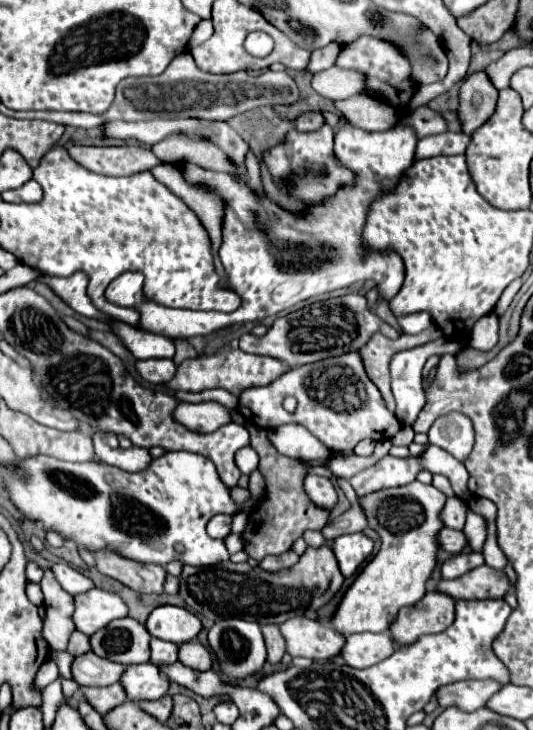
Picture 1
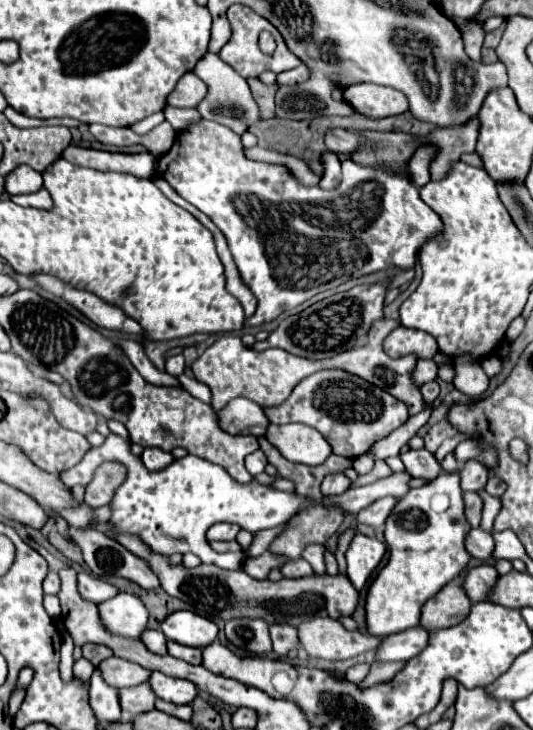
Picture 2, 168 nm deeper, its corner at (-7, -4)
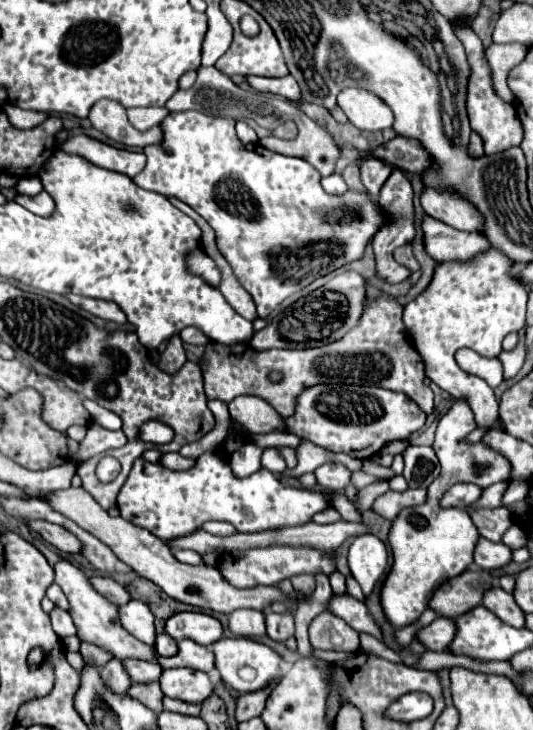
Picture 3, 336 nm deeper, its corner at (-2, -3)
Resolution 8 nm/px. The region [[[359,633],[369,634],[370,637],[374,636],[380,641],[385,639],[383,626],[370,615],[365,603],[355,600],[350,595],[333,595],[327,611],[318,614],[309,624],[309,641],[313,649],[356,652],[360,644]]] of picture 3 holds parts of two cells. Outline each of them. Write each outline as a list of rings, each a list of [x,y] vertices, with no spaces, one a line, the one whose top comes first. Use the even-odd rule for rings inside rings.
[[[333,595],[327,611],[339,616],[359,633],[369,634],[380,641],[384,641],[385,633],[383,626],[379,625],[375,618],[370,615],[365,603],[355,600],[350,595]]]
[[[323,611],[309,624],[309,641],[313,649],[335,652],[356,652],[359,632],[333,612]]]

